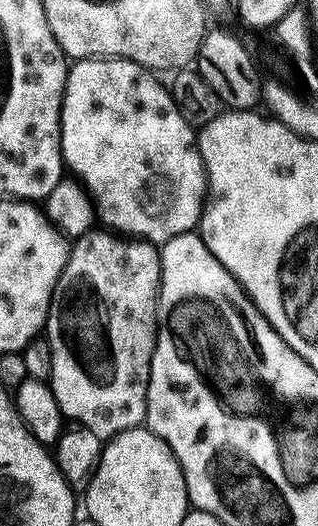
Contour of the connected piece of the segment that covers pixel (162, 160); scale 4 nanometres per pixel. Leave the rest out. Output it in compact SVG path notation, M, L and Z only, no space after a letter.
M89 58L75 61L69 67L66 78L66 90L62 98L62 110L60 111L60 141L62 142L62 154L64 155L64 167L88 193L92 200L92 206L96 211L97 221L105 229L116 234L123 234L128 238L144 240L150 244L163 246L170 238L174 238L183 232L193 231L199 225L200 215L204 213L206 193L208 191L208 174L204 171L204 160L200 157L200 146L197 133L182 118L178 106L174 102L171 91L164 88L156 81L157 73L146 69L141 64L135 64L133 60L121 60L119 58Z

